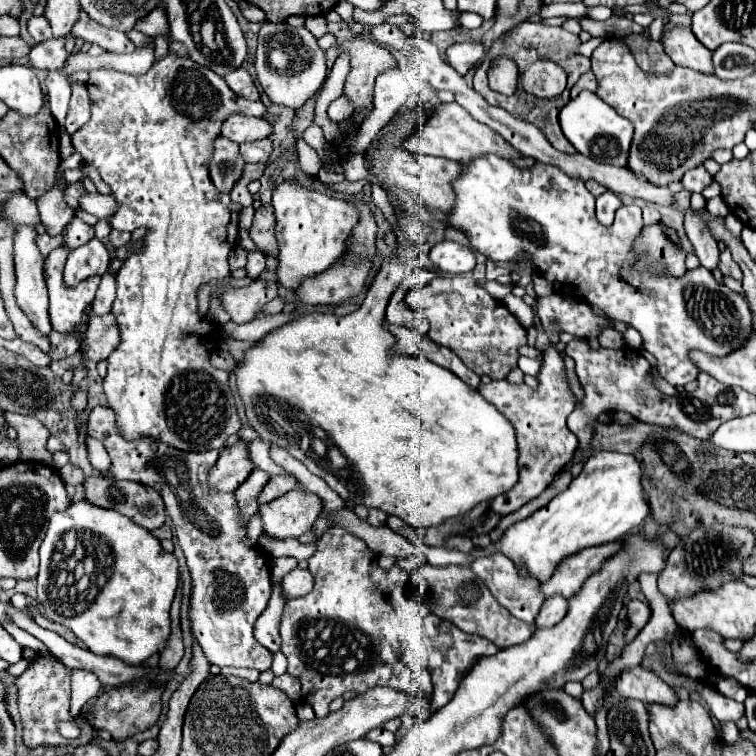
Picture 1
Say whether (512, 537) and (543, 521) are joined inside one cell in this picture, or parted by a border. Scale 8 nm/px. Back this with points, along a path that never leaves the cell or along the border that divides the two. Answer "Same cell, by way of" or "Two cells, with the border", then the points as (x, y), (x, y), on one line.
Same cell, by way of (527, 532)

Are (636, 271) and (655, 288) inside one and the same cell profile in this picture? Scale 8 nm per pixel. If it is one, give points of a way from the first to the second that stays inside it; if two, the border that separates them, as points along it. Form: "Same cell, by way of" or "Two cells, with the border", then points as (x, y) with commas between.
Same cell, by way of (644, 279)

